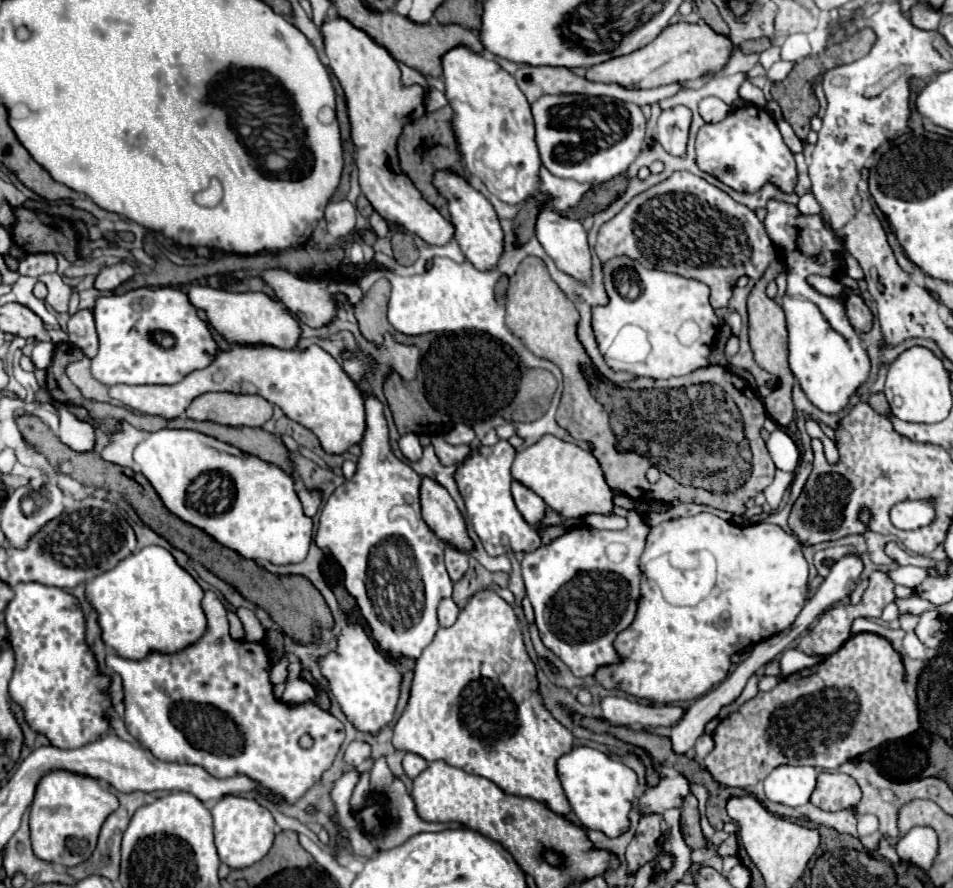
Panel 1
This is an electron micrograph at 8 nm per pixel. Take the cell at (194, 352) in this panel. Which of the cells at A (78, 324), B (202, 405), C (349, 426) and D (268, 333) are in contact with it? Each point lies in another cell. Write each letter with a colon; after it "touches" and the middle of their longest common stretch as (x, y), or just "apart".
A: touches (96, 333)
B: apart
C: touches (170, 383)
D: touches (189, 302)

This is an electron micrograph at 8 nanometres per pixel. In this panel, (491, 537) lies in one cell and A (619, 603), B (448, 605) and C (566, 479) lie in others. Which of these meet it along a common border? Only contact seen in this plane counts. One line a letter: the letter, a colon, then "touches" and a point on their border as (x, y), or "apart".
A: touches (532, 549)
B: apart
C: touches (511, 465)

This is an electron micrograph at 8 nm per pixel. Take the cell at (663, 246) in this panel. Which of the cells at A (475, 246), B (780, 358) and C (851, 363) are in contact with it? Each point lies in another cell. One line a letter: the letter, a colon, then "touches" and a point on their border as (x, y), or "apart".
A: apart
B: touches (766, 269)
C: touches (767, 236)

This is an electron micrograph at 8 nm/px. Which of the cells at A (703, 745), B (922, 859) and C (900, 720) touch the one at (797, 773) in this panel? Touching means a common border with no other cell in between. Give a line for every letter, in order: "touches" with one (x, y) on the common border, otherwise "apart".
A: apart
B: apart
C: touches (793, 765)

